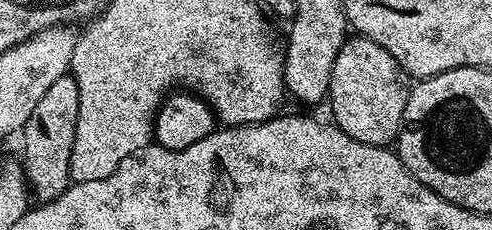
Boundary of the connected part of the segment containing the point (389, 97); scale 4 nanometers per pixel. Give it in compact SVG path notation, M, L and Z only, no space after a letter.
M362 37L348 38L337 53L337 61L333 61L330 118L335 126L353 137L353 141L387 147L398 140L411 89L407 72L393 61L393 57L389 57L389 53L385 53L385 49L381 49L381 45Z

